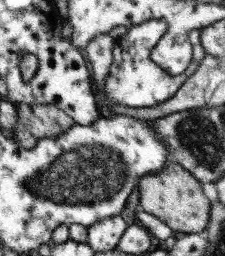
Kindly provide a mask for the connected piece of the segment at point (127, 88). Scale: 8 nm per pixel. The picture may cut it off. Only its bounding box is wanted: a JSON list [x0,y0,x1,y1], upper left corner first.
[104,19,206,108]

